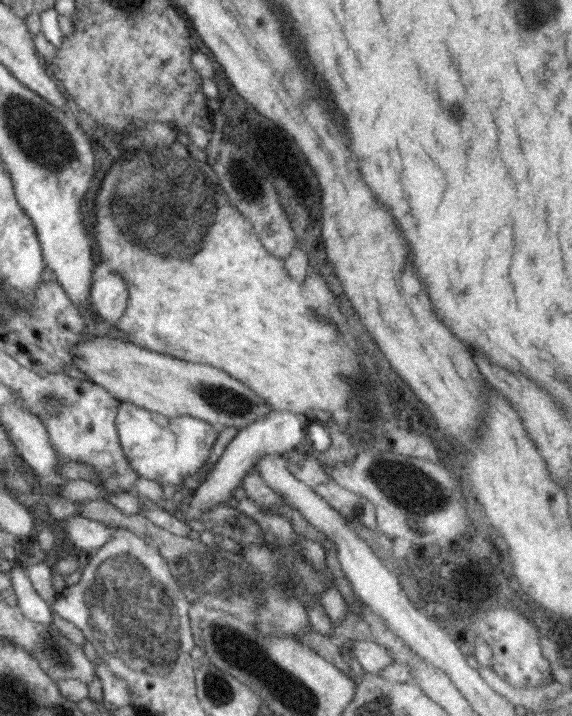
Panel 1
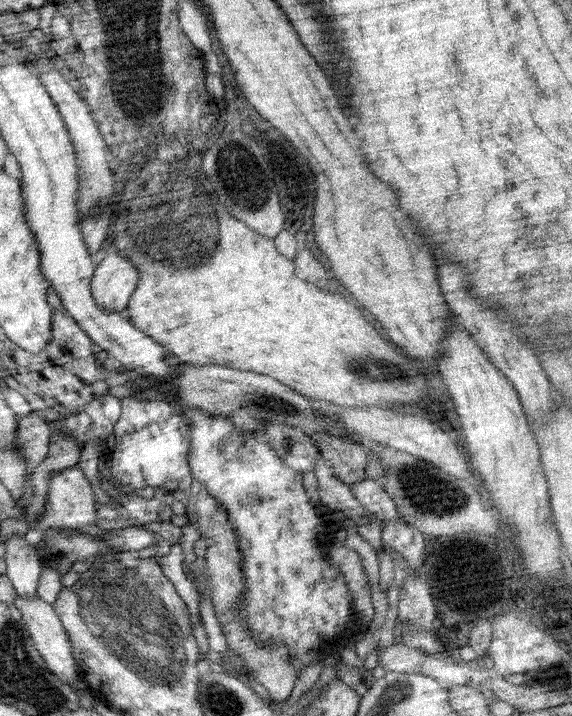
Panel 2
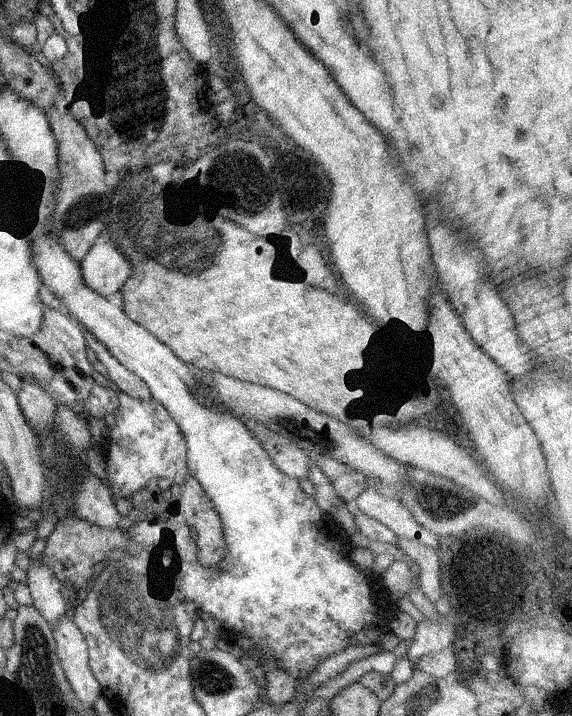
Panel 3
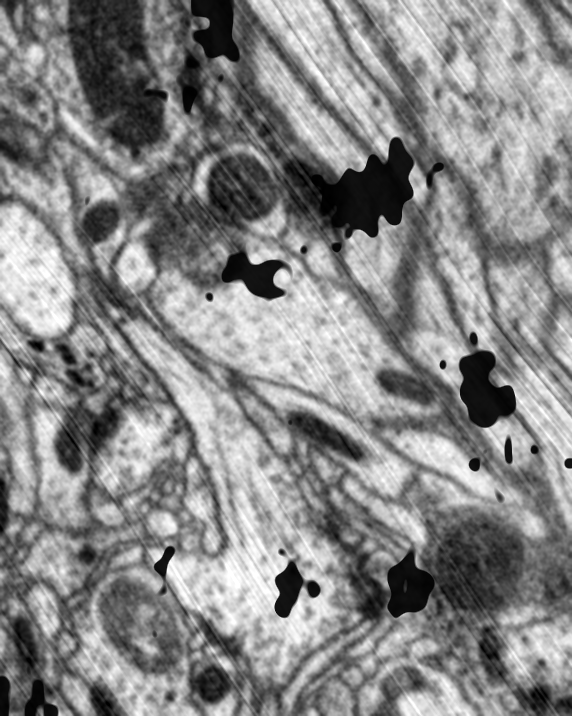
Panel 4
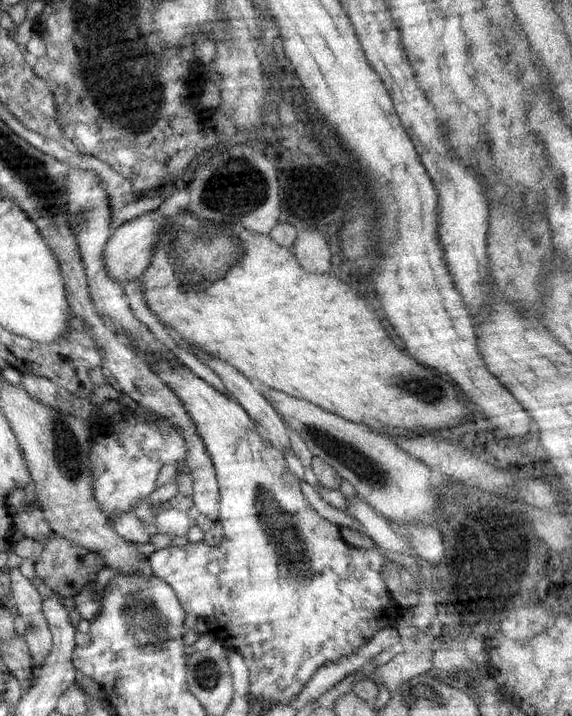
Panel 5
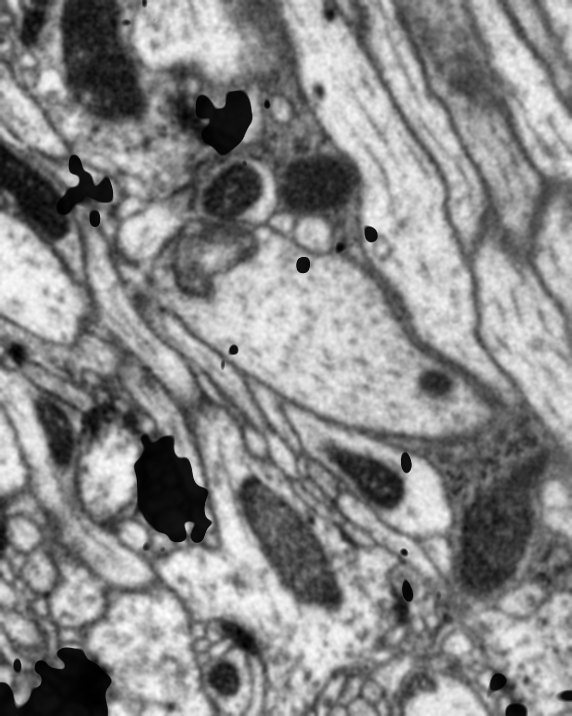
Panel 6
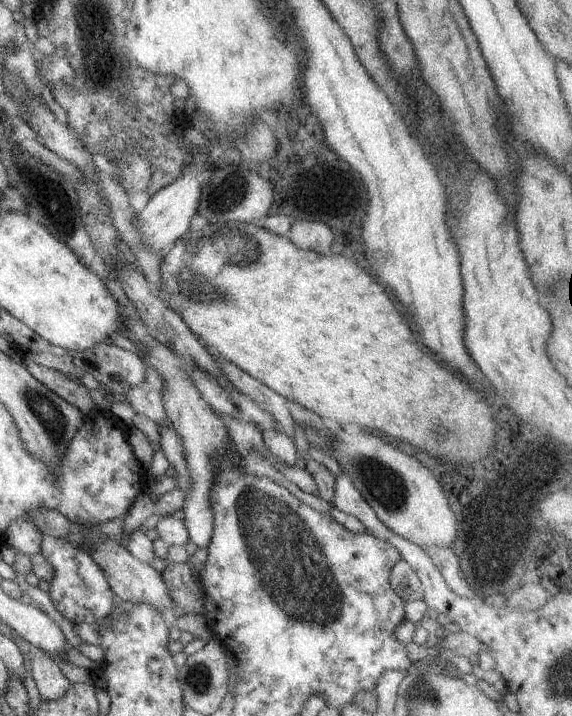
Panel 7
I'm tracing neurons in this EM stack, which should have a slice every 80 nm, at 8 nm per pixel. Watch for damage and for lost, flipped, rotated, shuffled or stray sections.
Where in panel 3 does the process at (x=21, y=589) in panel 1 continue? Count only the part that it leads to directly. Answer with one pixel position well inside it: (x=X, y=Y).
(x=72, y=650)

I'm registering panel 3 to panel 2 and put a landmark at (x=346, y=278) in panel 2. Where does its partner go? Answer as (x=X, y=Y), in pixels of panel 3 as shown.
(x=356, y=291)

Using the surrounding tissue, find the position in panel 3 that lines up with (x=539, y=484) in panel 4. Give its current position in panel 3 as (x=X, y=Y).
(x=539, y=486)

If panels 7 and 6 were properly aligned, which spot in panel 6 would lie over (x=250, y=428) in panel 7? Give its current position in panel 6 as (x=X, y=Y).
(x=247, y=418)

